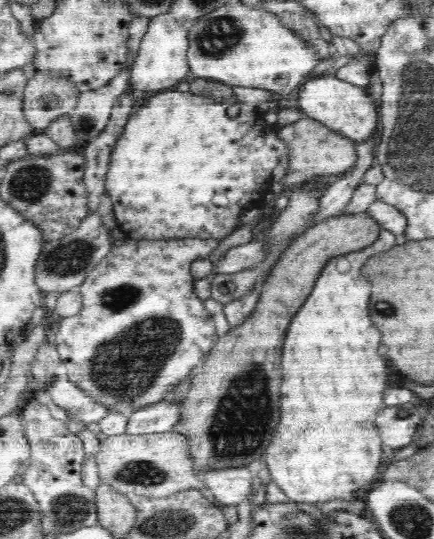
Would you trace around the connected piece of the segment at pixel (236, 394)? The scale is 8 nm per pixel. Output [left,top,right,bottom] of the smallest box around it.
[174,214,381,471]

